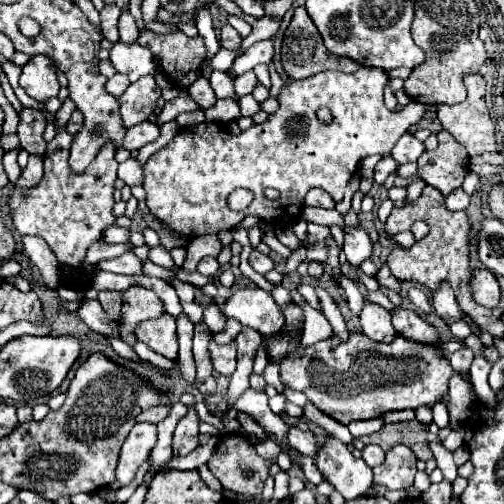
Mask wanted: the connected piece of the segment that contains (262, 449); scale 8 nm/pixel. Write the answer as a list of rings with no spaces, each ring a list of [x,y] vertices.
[[[274,440],[258,442],[258,444],[254,446],[254,450],[256,450],[256,454],[258,454],[258,456],[262,456],[262,458],[264,458],[264,460],[268,460],[268,462],[272,462],[272,460],[282,452],[282,448],[280,448]]]

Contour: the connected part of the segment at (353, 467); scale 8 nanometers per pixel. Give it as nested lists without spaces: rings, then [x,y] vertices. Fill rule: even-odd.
[[[334,438],[318,450],[316,466],[345,500],[364,496],[372,484],[372,468],[364,464],[362,458],[354,458],[352,452],[346,450],[346,444]]]

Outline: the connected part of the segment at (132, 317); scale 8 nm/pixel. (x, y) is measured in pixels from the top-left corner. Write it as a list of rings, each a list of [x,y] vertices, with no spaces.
[[[132,286],[128,292],[124,292],[124,306],[122,306],[122,324],[120,334],[126,344],[134,344],[134,328],[138,322],[148,318],[158,318],[164,314],[162,300],[156,294],[150,294],[150,290],[142,286]]]

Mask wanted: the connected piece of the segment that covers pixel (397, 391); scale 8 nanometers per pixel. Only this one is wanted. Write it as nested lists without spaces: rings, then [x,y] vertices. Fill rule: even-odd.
[[[290,302],[280,306],[284,312],[284,328],[272,336],[262,336],[268,362],[278,364],[284,386],[304,392],[318,410],[330,418],[348,424],[352,420],[378,418],[388,410],[406,410],[432,406],[438,396],[448,392],[448,380],[454,374],[448,356],[440,344],[416,344],[396,334],[392,344],[376,344],[362,330],[348,334],[348,340],[332,334],[314,346],[302,346],[298,336],[304,324],[304,310]]]

